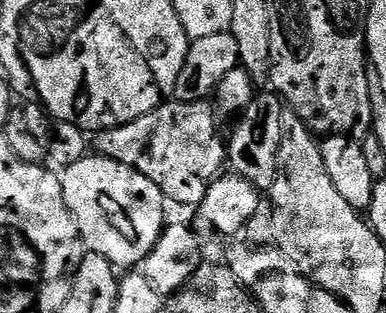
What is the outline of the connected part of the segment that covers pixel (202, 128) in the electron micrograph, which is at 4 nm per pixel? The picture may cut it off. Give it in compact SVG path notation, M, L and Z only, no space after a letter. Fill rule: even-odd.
M171 99L149 111L149 115L133 119L133 123L94 134L93 149L98 156L133 167L145 175L145 179L153 179L168 202L197 207L228 164L225 137L219 134L218 116L210 100Z

